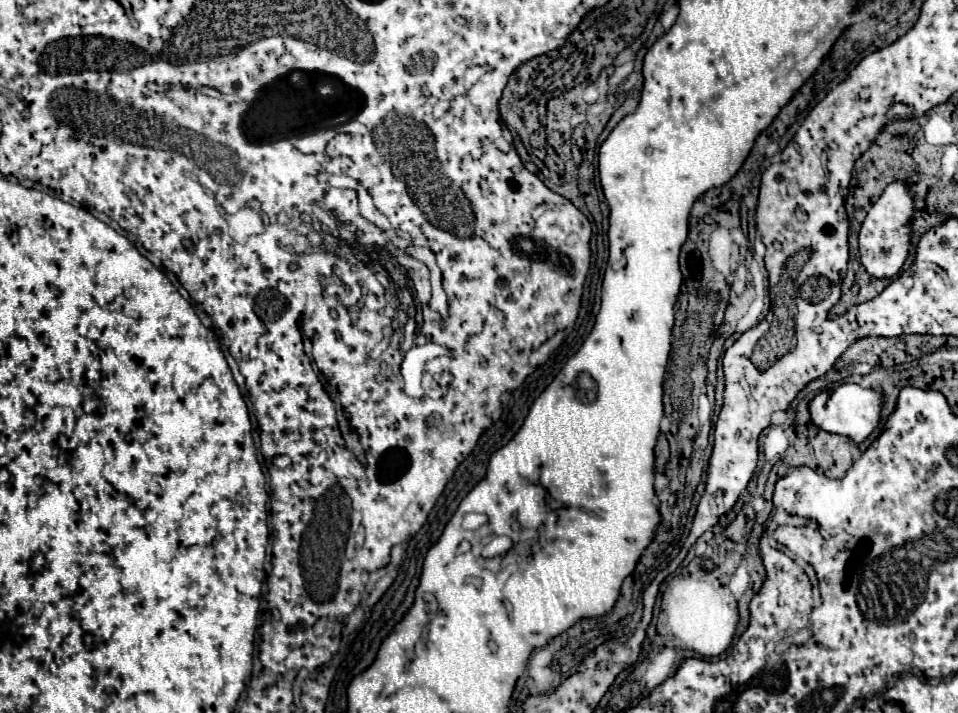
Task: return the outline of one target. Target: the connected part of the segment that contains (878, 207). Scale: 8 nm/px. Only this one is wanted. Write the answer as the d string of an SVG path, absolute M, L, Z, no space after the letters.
M898 179L890 183L882 197L868 211L862 227L860 227L860 259L866 271L876 279L892 279L900 273L902 265L910 253L912 241L912 221L916 215L916 197L912 195L912 185L908 181Z

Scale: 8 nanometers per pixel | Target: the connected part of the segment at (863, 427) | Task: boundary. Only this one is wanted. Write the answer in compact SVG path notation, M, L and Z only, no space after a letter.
M854 383L838 385L830 393L822 391L808 403L810 421L816 427L820 427L822 431L828 431L828 433L844 435L844 437L852 439L854 443L862 443L876 429L876 425L880 421L880 407L882 407L880 393L860 387L860 385L854 385Z

